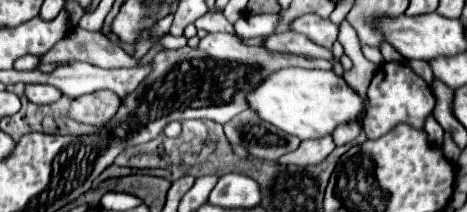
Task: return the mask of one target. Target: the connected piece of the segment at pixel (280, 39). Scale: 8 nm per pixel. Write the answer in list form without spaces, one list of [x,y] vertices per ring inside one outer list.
[[[285,32],[285,34],[275,34],[267,40],[269,50],[273,52],[291,52],[291,54],[309,54],[313,58],[325,58],[331,60],[331,52],[317,46],[315,42],[311,42],[307,36],[299,34],[299,32]]]

